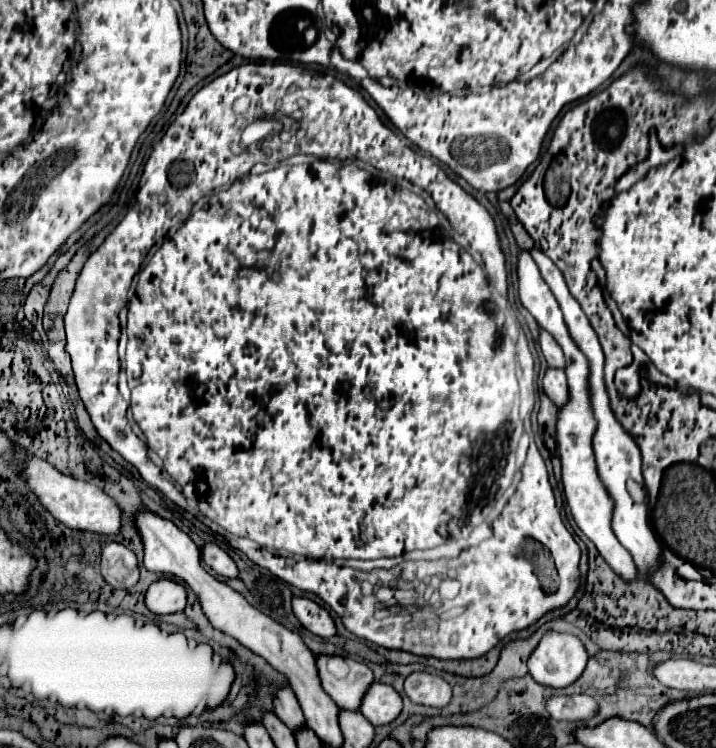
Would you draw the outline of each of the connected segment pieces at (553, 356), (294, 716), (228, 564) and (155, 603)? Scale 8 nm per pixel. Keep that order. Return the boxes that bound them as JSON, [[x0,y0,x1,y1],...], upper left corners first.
[[538,329,564,369],[272,687,304,731],[200,543,238,577],[144,579,186,615]]

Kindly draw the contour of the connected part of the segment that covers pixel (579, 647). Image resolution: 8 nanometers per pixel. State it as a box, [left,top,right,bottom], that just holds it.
[528,631,586,689]

